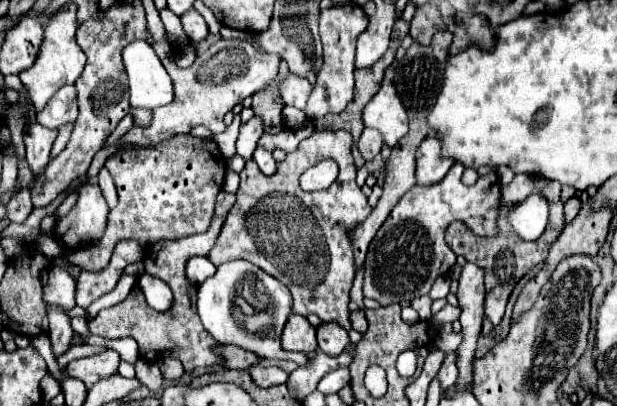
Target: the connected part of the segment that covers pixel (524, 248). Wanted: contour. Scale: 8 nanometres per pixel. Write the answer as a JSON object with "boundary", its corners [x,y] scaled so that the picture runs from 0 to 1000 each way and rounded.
{"boundary":[[[890,446],[874,480],[880,480],[887,490],[887,500],[893,500],[893,539],[887,549],[887,569],[880,569],[880,579],[867,594],[848,594],[841,589],[841,579],[835,579],[835,569],[828,569],[828,559],[822,559],[822,539],[809,539],[809,579],[783,589],[763,574],[763,564],[747,549],[747,544],[734,544],[721,574],[721,594],[724,603],[734,613],[737,628],[750,628],[757,643],[773,648],[776,658],[786,663],[786,707],[789,707],[789,736],[786,736],[786,776],[796,786],[799,800],[809,800],[809,791],[815,786],[818,771],[818,751],[822,736],[831,717],[831,707],[838,702],[838,692],[870,648],[880,648],[887,633],[887,618],[893,608],[893,599],[909,579],[916,549],[912,549],[912,500],[909,500],[909,456],[900,446]]]}

